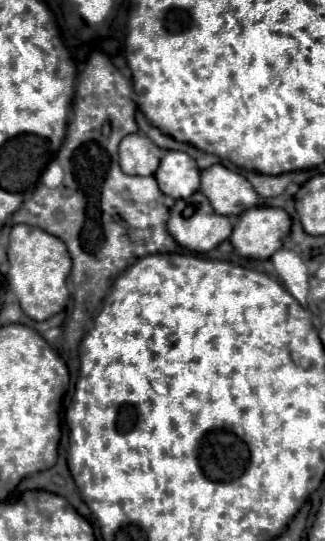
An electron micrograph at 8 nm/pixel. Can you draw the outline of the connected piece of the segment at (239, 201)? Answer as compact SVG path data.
M214 164L202 170L200 192L210 198L216 214L238 216L250 206L258 206L258 194L254 186L238 172L228 170L222 164Z

